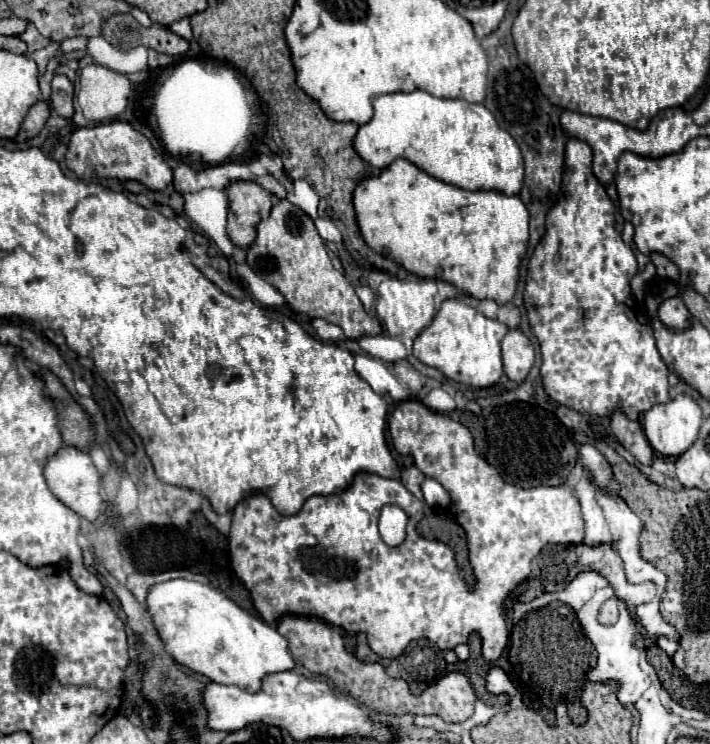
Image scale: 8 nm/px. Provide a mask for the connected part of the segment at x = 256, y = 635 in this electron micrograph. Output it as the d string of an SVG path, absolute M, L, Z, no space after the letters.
M168 580L148 592L148 612L176 662L204 674L216 684L234 684L248 692L260 692L264 676L294 668L288 640L274 626L248 614L224 592L196 580Z

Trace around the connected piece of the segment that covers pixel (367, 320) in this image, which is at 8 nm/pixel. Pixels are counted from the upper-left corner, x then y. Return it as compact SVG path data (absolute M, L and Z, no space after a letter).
M280 200L280 204L272 208L270 216L256 226L256 230L258 236L248 250L246 262L260 278L270 282L296 312L336 324L348 338L354 340L358 340L358 336L362 338L382 334L378 318L364 310L360 298L354 292L354 286L340 270L332 266L324 240L320 238L314 220L306 212L288 200Z

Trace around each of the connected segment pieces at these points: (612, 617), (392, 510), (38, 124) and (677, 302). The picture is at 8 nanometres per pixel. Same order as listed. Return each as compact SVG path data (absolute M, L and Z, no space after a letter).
M610 598L602 604L598 612L598 622L600 624L614 624L618 620L618 598Z
M387 505L381 509L378 529L382 540L388 546L398 546L406 538L408 516L403 509L396 505Z
M36 102L36 104L30 108L30 112L26 114L26 118L24 118L24 122L22 122L22 128L20 128L16 140L22 142L22 140L34 138L34 136L44 128L48 116L50 116L50 106L48 106L46 102Z
M680 295L665 300L659 306L658 316L668 328L674 328L674 330L688 328L688 322L692 319L692 315L683 304Z

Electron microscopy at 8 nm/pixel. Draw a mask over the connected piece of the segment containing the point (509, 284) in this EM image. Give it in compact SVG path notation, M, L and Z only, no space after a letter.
M396 158L386 170L382 170L380 176L374 176L374 178L366 178L362 180L356 190L354 190L354 208L356 208L356 218L358 218L358 226L360 226L360 232L362 232L362 238L366 240L366 244L370 248L374 248L378 254L390 258L390 260L396 260L398 264L402 264L408 272L420 276L420 278L436 278L436 280L446 280L450 284L454 284L460 292L464 294L470 294L472 298L478 298L478 300L484 300L484 298L490 298L490 300L496 300L498 304L506 304L514 298L516 294L516 288L518 288L518 278L520 278L520 262L522 258L526 256L526 248L528 248L528 210L524 206L524 202L518 198L518 196L506 196L502 192L484 192L484 190L478 190L478 192L468 192L468 190L462 190L458 186L450 186L450 184L444 184L432 176L428 176L424 170L420 170L418 166L414 166L410 160L406 158Z

